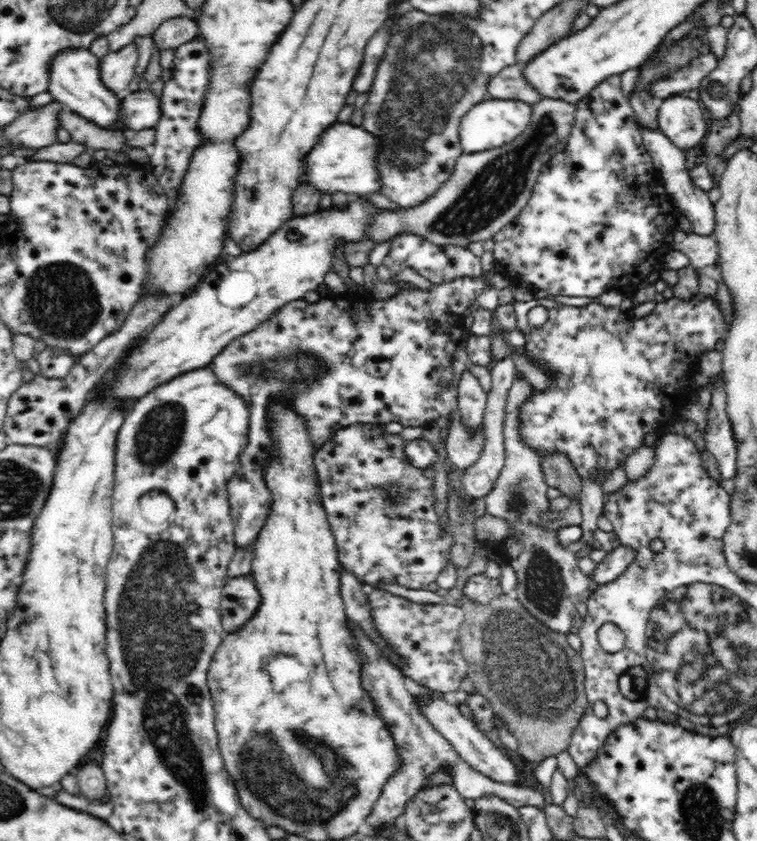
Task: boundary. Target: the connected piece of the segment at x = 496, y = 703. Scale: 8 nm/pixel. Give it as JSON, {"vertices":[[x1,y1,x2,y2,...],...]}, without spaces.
{"vertices":[[499,590,496,597,492,599,488,604,480,604,472,601,466,596,463,596,457,604,464,611,464,620,462,621,459,630,459,643,460,650,464,659,468,663,468,674,475,685,477,692,482,694,488,701,493,709,495,716,498,716,504,720,508,732,519,741,519,749,516,751,516,755,524,757,527,760,531,760,535,763,541,763,544,759,550,756,556,756,562,751,567,751,572,738,573,730,576,728,582,715,588,708,589,702,587,701,587,694,585,691,585,672,583,669,583,660,580,653,570,647,568,641,566,641,566,635,564,633,556,632,548,628,540,620,532,616,526,607,520,603,520,601,514,598,508,597,504,591]]}

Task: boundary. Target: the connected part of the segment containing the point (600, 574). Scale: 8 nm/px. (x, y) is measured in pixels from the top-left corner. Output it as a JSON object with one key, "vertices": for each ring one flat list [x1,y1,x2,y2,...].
{"vertices":[[620,545,608,552,588,577,599,585,612,582,628,568,628,565,633,562,634,557,634,551,630,547]]}

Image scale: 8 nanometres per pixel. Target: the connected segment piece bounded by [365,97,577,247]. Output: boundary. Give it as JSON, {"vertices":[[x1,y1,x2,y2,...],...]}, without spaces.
{"vertices":[[544,97,531,107,530,122,520,136,500,148,463,152,448,180,432,196,409,209,378,211,365,230,365,238,380,243,408,233,436,245,457,247,466,247,472,241,490,240,527,206,538,175,546,165,541,154,553,152,554,146,571,133,575,121,574,103]]}

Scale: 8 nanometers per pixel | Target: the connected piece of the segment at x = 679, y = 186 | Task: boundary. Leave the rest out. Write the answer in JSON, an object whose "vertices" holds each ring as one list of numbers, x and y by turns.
{"vertices":[[641,126,641,134,644,146,652,157,653,165,658,171,677,213,682,214,686,219,691,221,693,232,696,234,713,234,715,224,713,203,708,199,707,191,700,190,692,182,689,172,686,171,685,167,685,152,675,146,667,136,664,136,659,128,652,130,651,128]]}

